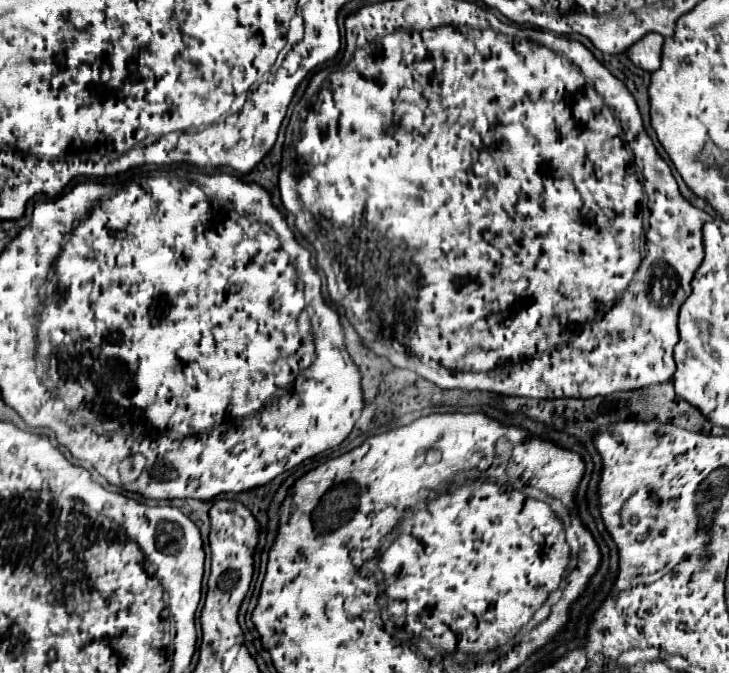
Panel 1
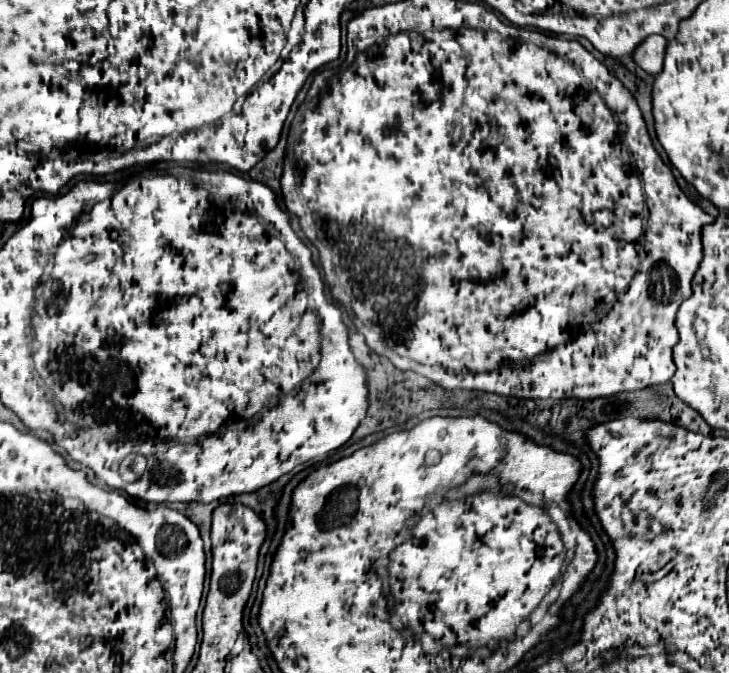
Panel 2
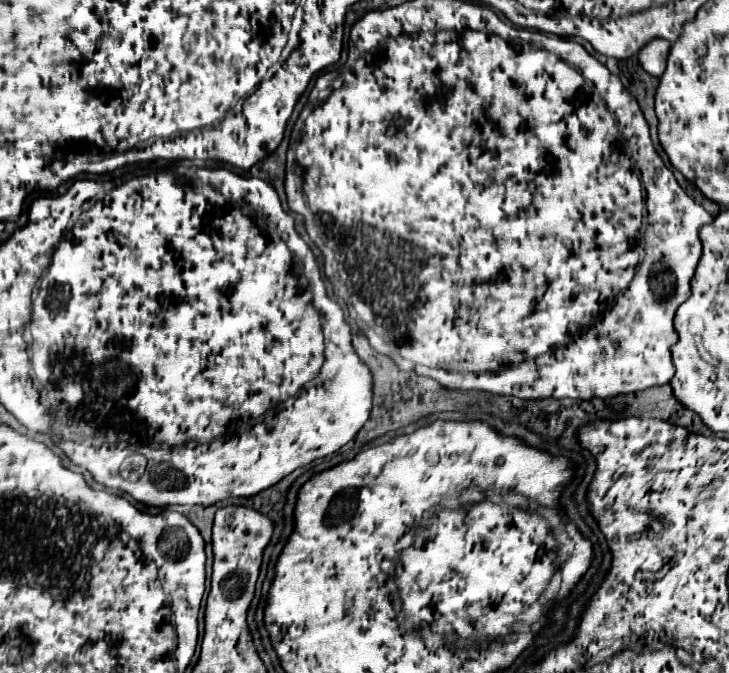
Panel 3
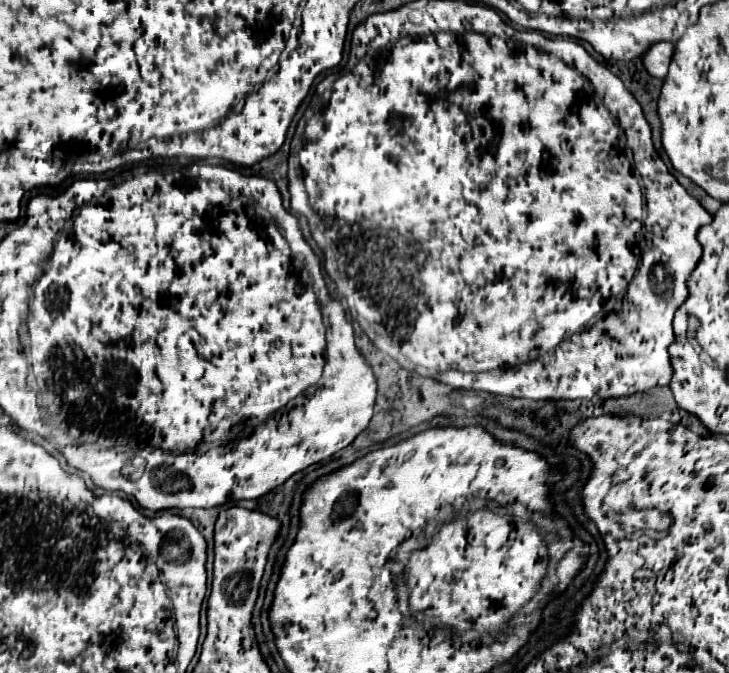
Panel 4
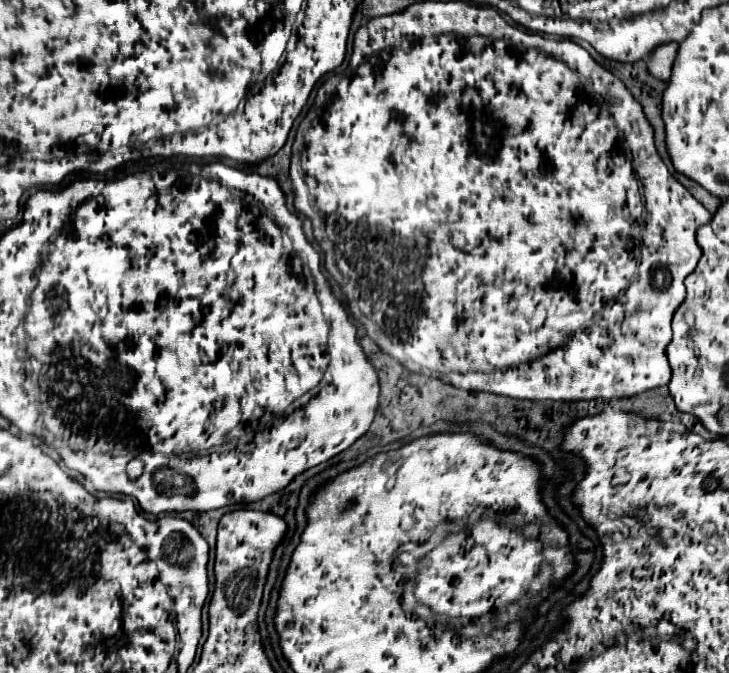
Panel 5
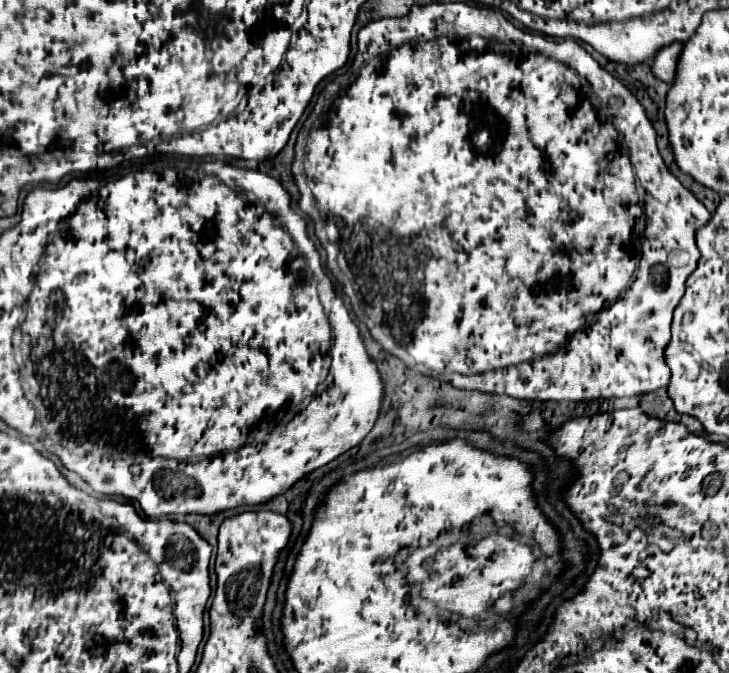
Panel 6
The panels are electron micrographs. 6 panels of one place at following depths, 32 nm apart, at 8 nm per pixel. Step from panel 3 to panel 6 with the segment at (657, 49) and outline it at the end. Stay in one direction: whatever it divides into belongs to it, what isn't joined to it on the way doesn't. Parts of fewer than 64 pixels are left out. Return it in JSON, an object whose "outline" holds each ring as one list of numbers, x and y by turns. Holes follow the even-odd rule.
{"outline":[[680,42,670,44,668,48,664,48,664,52,660,52,660,56,656,56,656,60,652,62,652,72,660,80,672,84,672,80,676,78,676,64,678,64,680,52,682,52,682,44]]}

